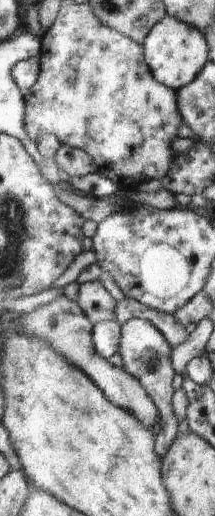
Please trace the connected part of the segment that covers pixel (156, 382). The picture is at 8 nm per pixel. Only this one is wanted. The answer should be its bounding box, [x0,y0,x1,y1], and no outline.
[119,318,179,460]

